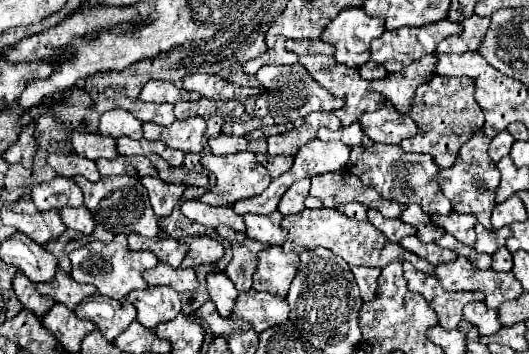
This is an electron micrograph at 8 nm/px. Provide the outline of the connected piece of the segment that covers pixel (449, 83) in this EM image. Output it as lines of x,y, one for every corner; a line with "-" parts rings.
439,76
421,84
415,92
409,116
417,122
419,132
411,140
403,140
401,146
407,152
427,152
441,168
451,168
457,160
459,148
483,126
483,112
475,100
475,84
467,78

